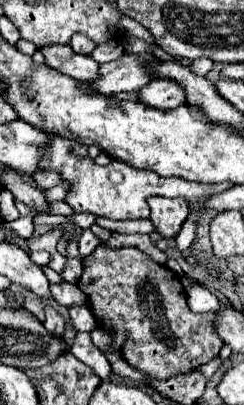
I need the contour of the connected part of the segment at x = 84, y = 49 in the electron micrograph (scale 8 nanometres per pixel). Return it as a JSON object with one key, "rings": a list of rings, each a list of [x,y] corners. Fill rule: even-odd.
{"rings":[[[75,33],[73,39],[71,39],[71,47],[75,53],[81,53],[81,55],[91,55],[91,51],[95,49],[97,43],[93,43],[87,35],[83,33]]]}

